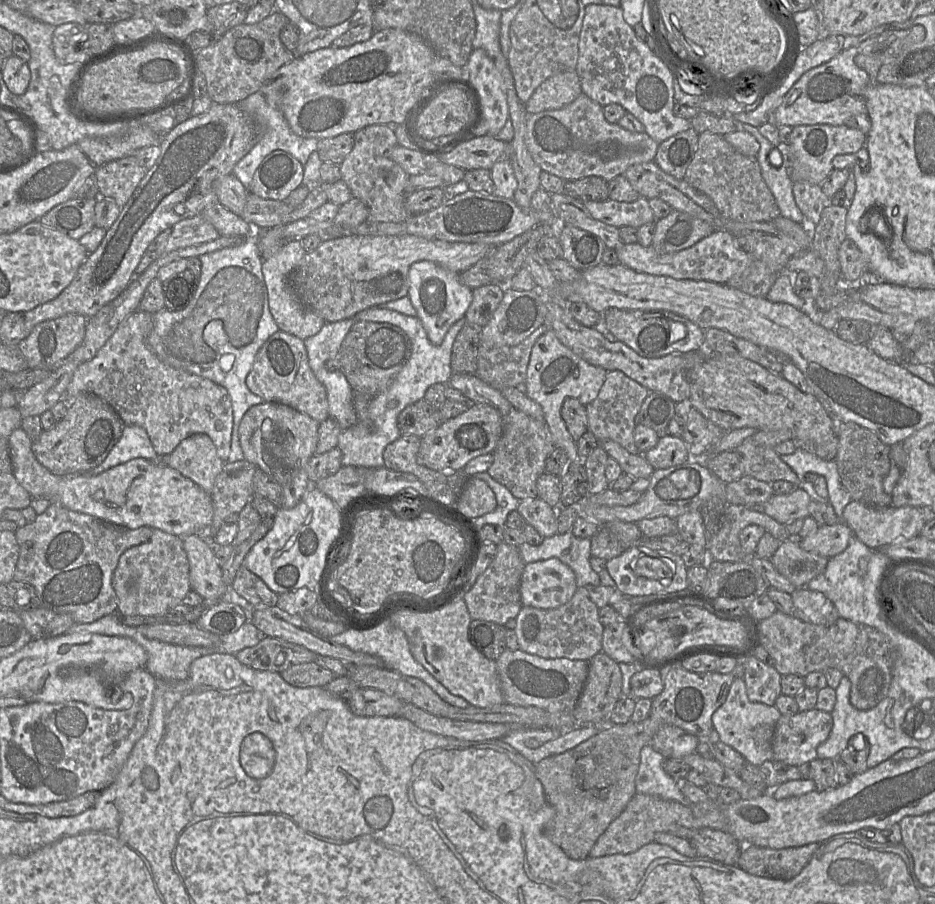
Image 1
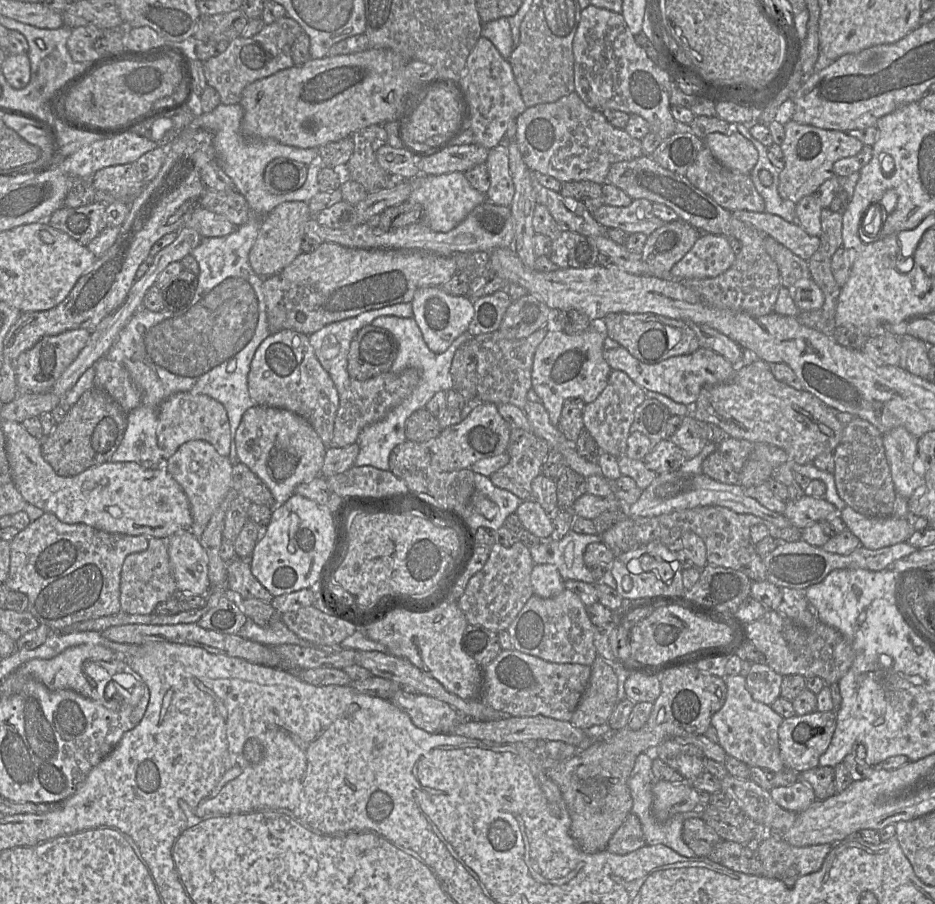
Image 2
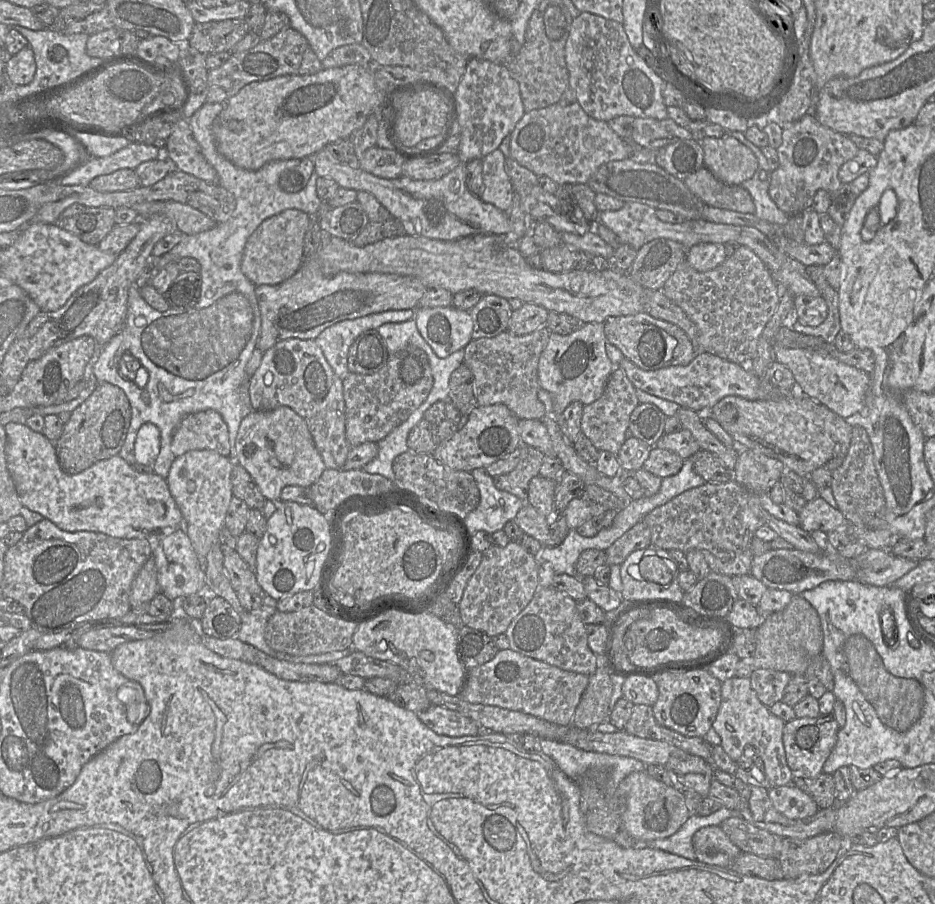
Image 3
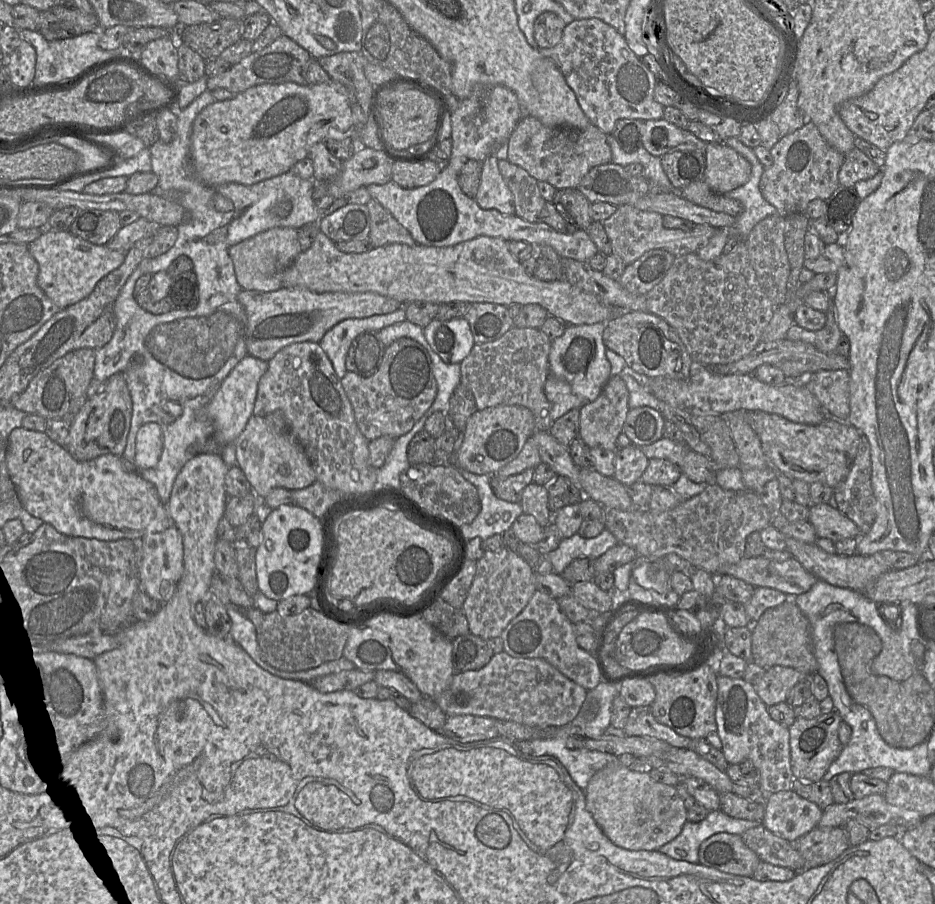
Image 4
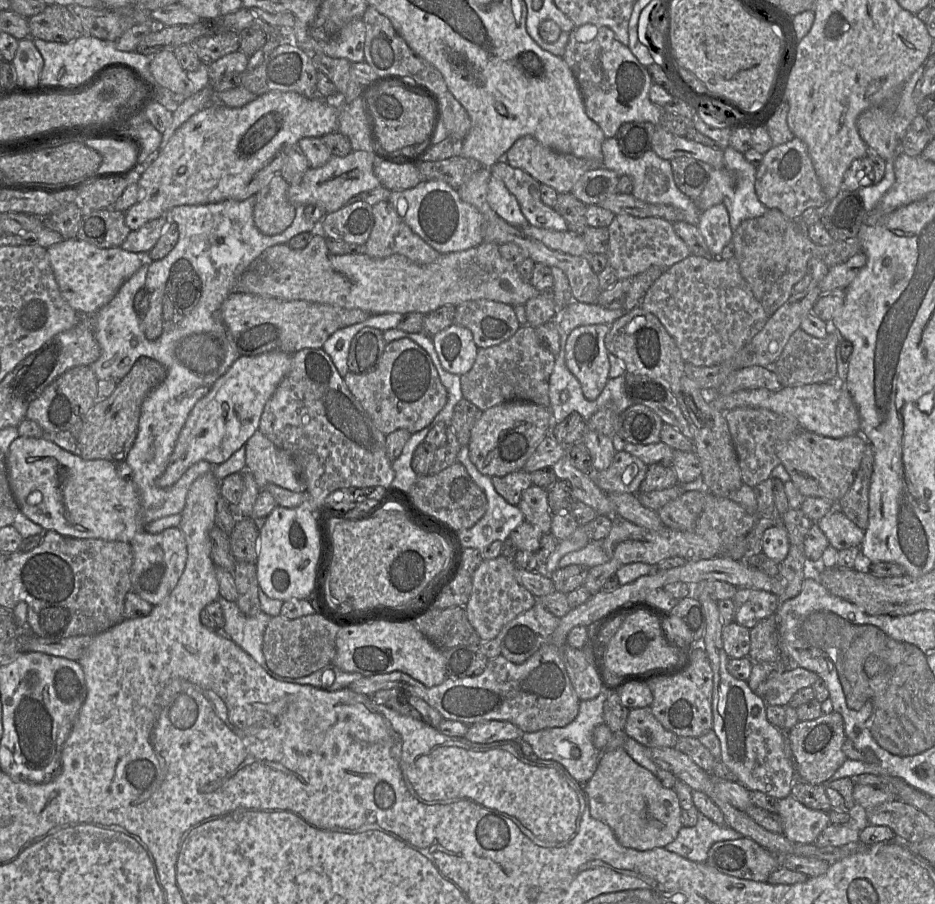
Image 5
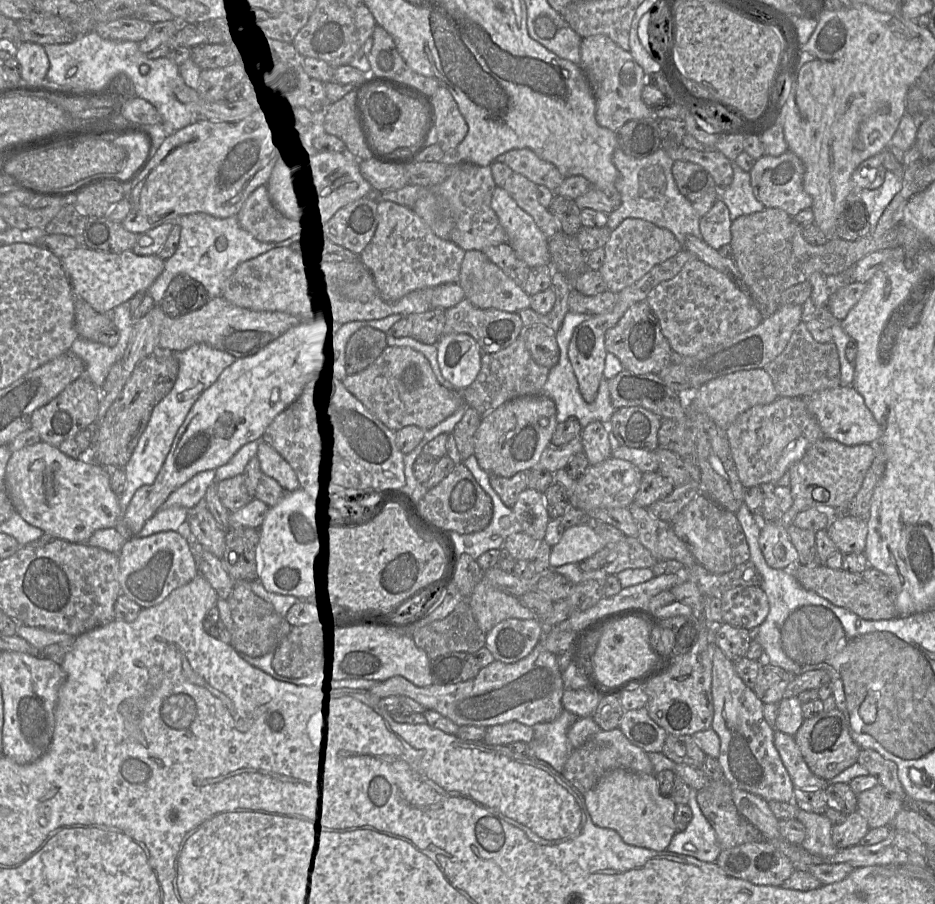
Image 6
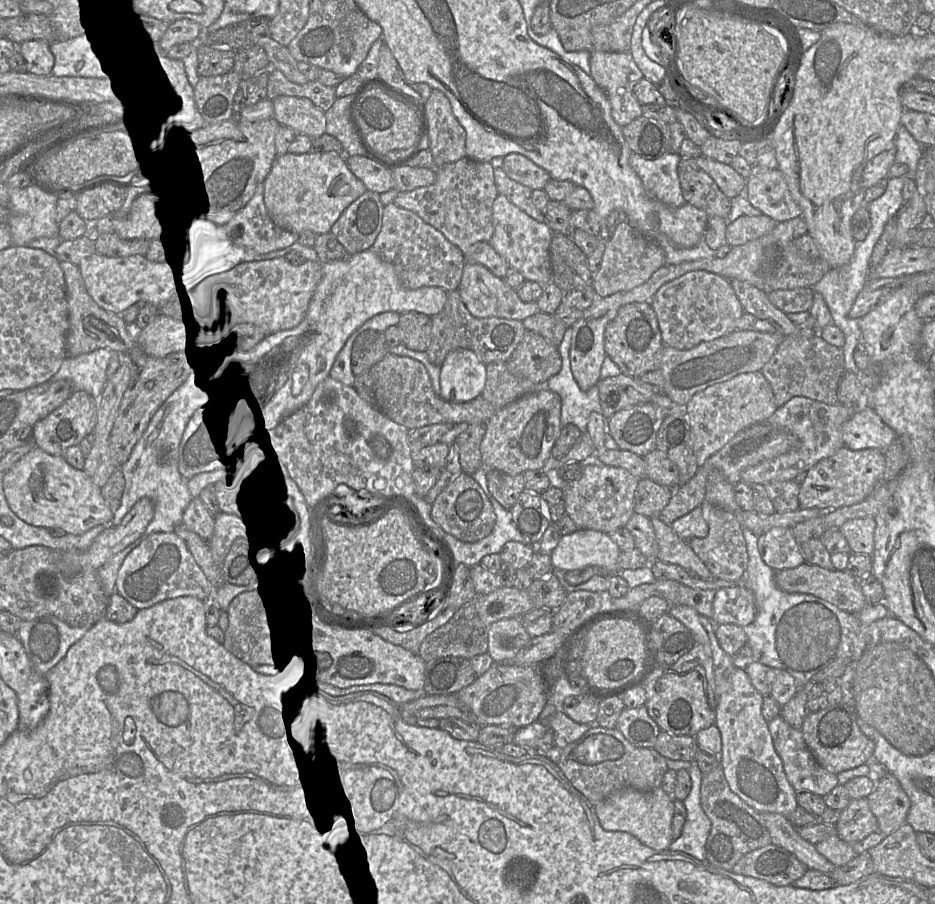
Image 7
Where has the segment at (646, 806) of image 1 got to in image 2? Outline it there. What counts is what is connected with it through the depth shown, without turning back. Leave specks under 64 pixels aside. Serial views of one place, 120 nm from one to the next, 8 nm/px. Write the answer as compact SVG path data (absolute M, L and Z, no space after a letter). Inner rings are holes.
M632 812L609 840L605 850L614 854L627 854L646 845L639 818ZM697 817L684 821L682 838L698 857L708 857L722 840L713 828Z

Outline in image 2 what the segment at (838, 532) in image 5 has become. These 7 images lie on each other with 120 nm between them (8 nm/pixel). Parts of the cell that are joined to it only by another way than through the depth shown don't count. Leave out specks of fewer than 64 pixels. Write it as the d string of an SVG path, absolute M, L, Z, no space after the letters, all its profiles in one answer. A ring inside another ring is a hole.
M807 493L797 501L787 500L784 511L784 516L791 522L792 526L800 530L837 515L838 511L833 504Z

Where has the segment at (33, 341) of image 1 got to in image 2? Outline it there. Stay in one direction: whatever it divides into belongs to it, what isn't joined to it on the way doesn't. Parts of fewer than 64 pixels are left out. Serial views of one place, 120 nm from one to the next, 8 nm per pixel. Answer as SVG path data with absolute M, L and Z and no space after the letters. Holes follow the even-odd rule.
M86 329L68 330L46 336L32 348L22 352L15 361L16 379L20 393L49 392L63 372L87 345L91 332Z

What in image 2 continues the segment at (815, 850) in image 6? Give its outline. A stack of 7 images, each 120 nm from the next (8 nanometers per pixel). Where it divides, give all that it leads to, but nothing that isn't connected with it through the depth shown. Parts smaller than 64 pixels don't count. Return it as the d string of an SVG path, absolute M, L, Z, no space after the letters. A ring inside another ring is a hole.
M799 780L790 786L773 788L770 793L779 806L796 813L807 810L816 801L812 787Z

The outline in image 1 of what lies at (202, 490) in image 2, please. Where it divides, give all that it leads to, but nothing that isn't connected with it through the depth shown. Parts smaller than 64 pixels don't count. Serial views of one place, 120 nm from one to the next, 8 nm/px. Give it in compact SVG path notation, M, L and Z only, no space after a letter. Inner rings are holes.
M194 434L182 440L170 454L169 467L211 493L225 462L206 434Z

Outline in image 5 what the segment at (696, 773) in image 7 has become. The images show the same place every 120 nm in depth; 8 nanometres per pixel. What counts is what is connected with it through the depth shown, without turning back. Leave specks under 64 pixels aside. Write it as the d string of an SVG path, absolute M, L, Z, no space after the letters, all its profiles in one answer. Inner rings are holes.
M699 812L697 824L694 827L682 826L676 839L664 848L692 862L705 863L708 857L708 851L714 843L739 838L743 838L743 836L731 827L727 825L720 826Z

